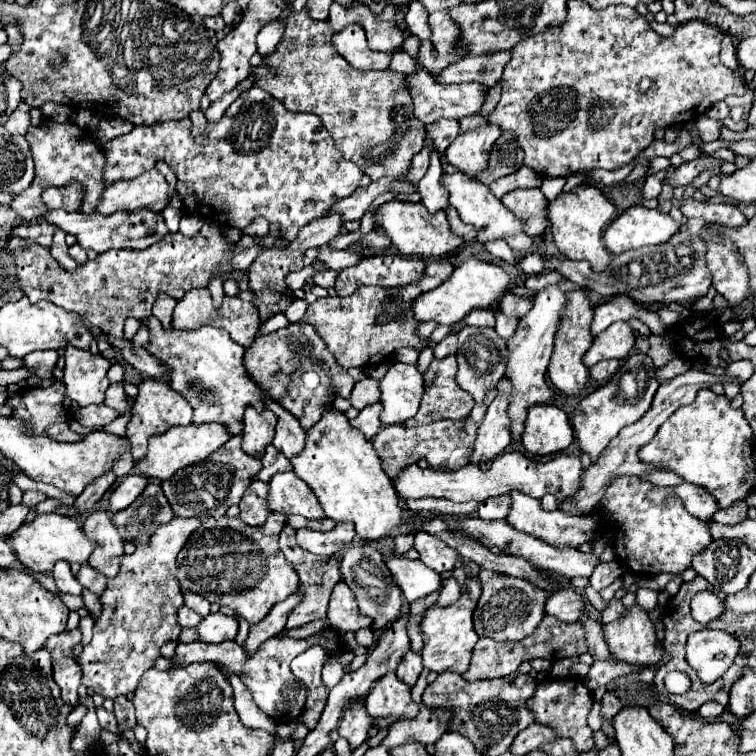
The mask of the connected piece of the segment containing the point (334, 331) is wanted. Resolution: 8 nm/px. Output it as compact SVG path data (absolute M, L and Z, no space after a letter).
M430 260L426 264L424 278L416 284L402 286L402 288L384 288L384 286L360 288L356 294L348 298L326 296L310 304L300 322L314 326L316 334L326 342L326 348L334 354L336 362L342 368L350 370L354 366L358 368L374 366L384 362L398 348L412 346L422 350L426 346L426 340L416 336L418 320L414 318L414 314L410 314L410 304L422 292L434 290L444 280L448 280L452 272L454 266L448 260Z

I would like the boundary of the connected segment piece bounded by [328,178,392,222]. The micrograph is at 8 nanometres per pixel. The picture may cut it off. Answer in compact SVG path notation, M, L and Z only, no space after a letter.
M382 178L380 182L372 182L368 188L358 188L352 196L336 202L336 206L332 206L332 210L328 210L328 214L340 214L342 222L360 220L364 216L364 212L368 210L368 206L372 204L372 200L378 194L388 192L390 182L392 182L390 178Z

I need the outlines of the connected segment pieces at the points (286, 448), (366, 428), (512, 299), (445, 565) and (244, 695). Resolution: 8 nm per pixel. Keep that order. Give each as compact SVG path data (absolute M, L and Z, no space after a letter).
M268 394L264 396L264 404L278 418L276 436L274 436L274 442L272 444L280 452L284 452L286 458L296 456L304 448L304 438L306 438L306 432L302 430L300 422L296 422L296 418L292 418L292 414L288 414L288 410L284 410L278 402L272 402L272 398L268 398Z
M380 402L370 404L370 406L366 406L354 420L350 420L350 424L352 424L354 428L358 428L368 440L372 440L372 438L380 432L380 428L382 428L382 424L380 424L380 420L378 420L380 410L382 410Z
M512 292L504 294L504 298L500 298L498 308L506 314L506 316L514 316L514 318L522 318L530 308L532 308L532 300L524 298L524 296L516 296Z
M418 532L416 534L416 540L414 540L414 548L420 556L420 560L436 570L436 572L446 572L446 570L452 570L454 568L454 562L456 562L456 550L448 548L442 540L426 534L426 532Z
M227 674L227 676L233 687L234 707L241 722L250 728L263 729L275 735L277 724L256 706L240 678L236 674Z

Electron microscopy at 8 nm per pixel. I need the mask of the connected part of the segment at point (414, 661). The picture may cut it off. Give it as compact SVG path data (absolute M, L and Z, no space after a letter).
M408 652L402 658L402 662L400 662L398 670L396 670L396 676L402 682L408 682L408 686L414 686L416 680L418 680L418 676L420 676L420 672L422 672L422 668L424 668L422 666L422 656L416 654L416 652Z

